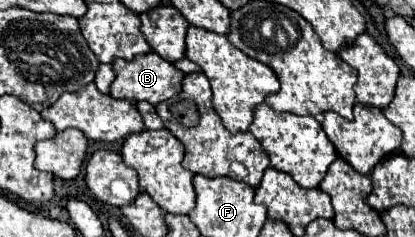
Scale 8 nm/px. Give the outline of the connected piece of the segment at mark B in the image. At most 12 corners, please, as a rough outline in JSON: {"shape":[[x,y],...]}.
{"shape":[[155,52],[113,60],[111,96],[149,104],[181,92],[183,72]]}

